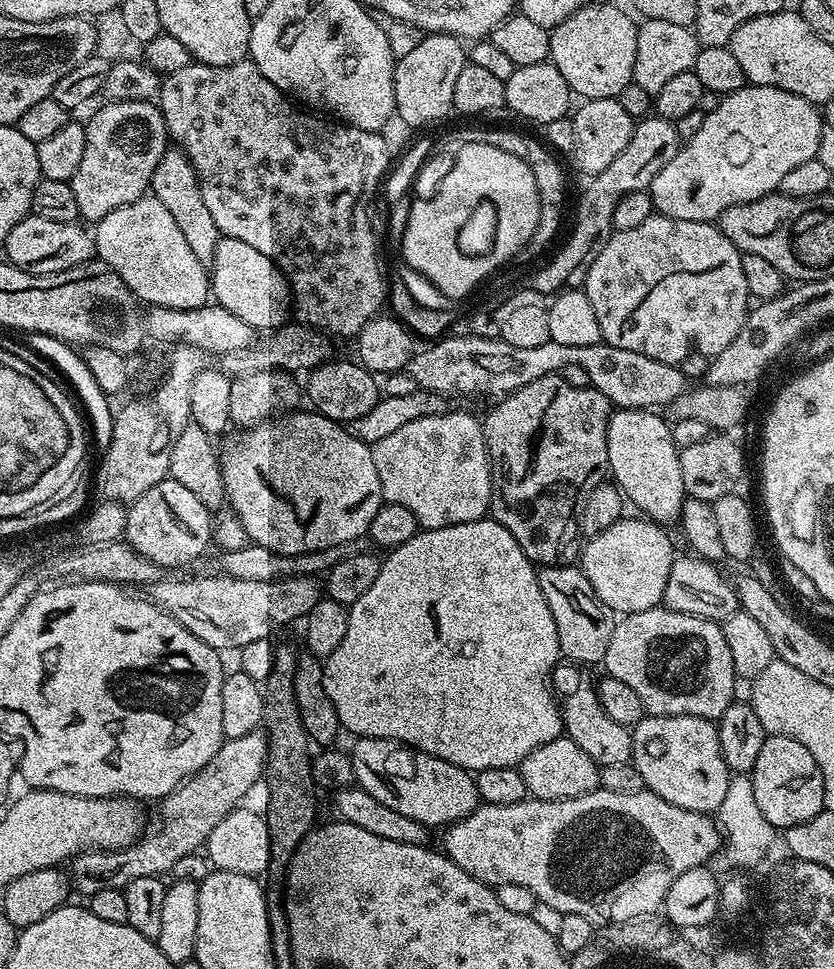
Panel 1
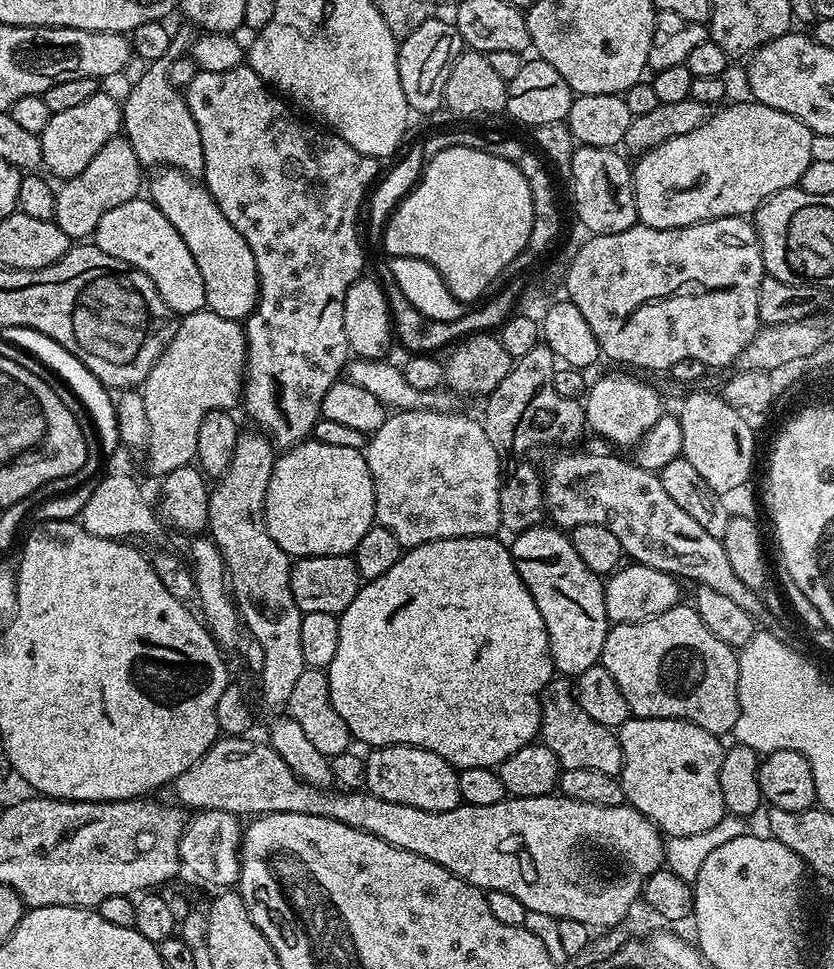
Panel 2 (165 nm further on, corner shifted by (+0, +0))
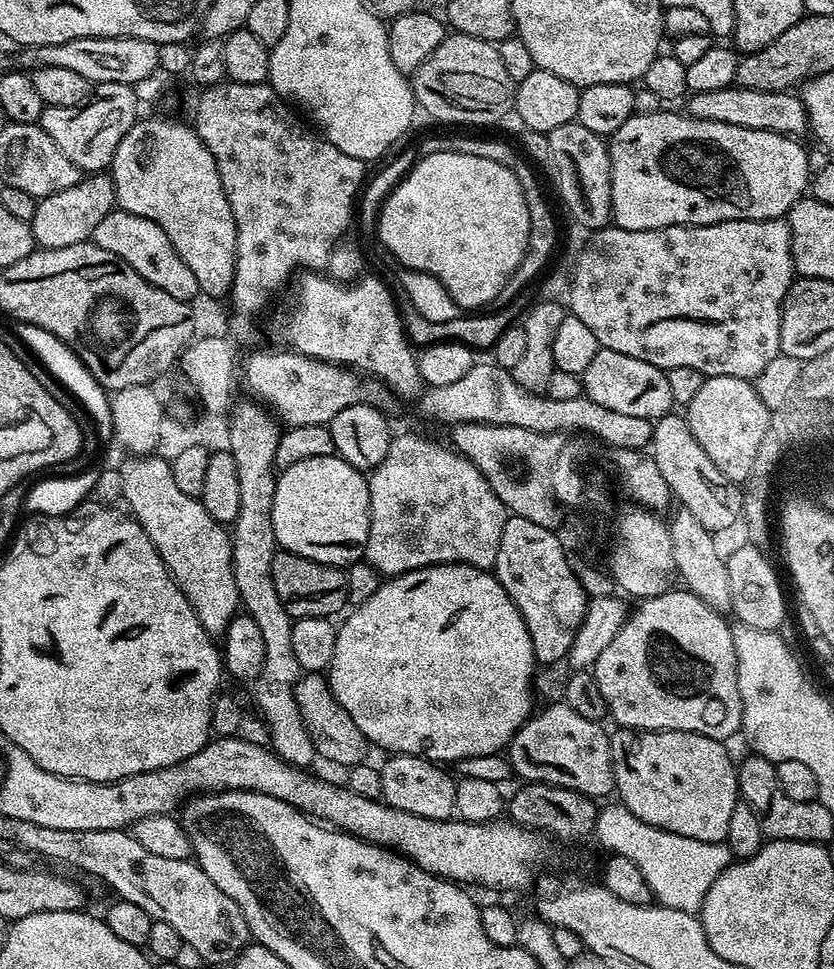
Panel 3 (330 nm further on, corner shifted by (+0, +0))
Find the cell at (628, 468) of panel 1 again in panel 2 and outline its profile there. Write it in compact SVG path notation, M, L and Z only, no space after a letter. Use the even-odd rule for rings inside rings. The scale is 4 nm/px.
M604 376L601 380L593 379L590 387L583 397L584 418L589 429L592 428L597 437L603 438L613 445L628 444L635 445L637 440L641 440L646 434L646 430L650 430L650 426L654 426L654 422L658 422L658 418L665 415L666 408L660 401L660 396L647 384L644 380L635 380L632 376Z

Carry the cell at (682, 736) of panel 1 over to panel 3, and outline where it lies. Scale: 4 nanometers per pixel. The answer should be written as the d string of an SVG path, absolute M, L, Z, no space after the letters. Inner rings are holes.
M616 730L610 736L612 742L612 769L619 803L642 822L670 834L682 834L682 838L694 838L698 842L723 844L730 830L730 814L738 803L740 783L736 777L737 761L732 761L728 744L723 740L706 738L693 732L641 732Z

